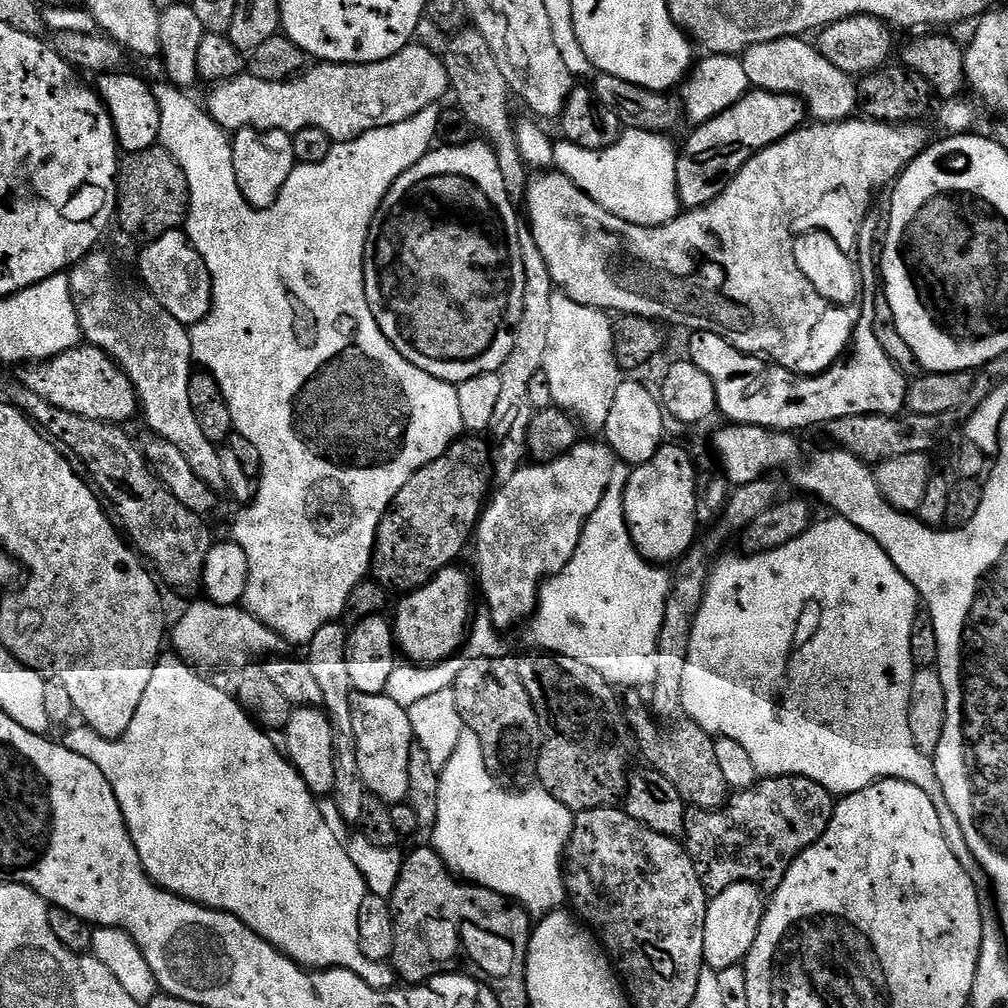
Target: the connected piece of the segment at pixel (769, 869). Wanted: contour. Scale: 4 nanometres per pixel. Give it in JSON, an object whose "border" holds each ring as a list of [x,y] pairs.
{"border":[[[774,776],[761,779],[752,788],[736,792],[723,808],[689,807],[688,813],[686,814],[686,822],[684,823],[683,839],[686,841],[689,858],[692,859],[694,866],[700,871],[702,886],[710,894],[721,892],[735,884],[754,884],[761,890],[774,890],[780,885],[782,878],[786,878],[786,874],[790,870],[792,863],[794,863],[807,848],[814,846],[814,842],[818,842],[818,838],[822,838],[822,834],[826,834],[826,830],[830,826],[830,818],[834,814],[835,809],[836,800],[832,793],[825,790],[822,786],[818,786],[818,782],[810,782],[801,776]]]}

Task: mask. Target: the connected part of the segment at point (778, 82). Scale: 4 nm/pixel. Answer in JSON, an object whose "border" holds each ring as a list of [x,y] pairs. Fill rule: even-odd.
{"border":[[[788,36],[785,39],[775,39],[774,42],[756,43],[741,53],[749,85],[759,91],[796,95],[804,102],[809,117],[817,123],[840,123],[849,119],[857,111],[855,79],[834,66],[813,43],[810,45],[806,41],[803,37]]]}

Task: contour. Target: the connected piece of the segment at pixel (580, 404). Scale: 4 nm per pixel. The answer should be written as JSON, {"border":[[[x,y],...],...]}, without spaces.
{"border":[[[559,290],[553,291],[550,298],[550,335],[546,345],[546,362],[543,371],[550,381],[553,405],[575,416],[585,429],[588,427],[596,434],[603,433],[606,418],[610,418],[610,406],[614,406],[614,394],[618,394],[618,386],[622,382],[622,369],[616,360],[613,317],[600,308],[582,306]]]}

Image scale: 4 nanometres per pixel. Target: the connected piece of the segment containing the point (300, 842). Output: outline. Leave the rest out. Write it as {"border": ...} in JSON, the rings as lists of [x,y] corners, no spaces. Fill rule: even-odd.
{"border":[[[161,655],[160,661],[154,666],[154,678],[150,678],[150,686],[146,686],[146,694],[142,694],[142,706],[138,706],[138,714],[134,714],[134,722],[130,722],[130,730],[126,730],[126,734],[122,734],[116,740],[97,739],[96,748],[88,748],[92,744],[93,737],[84,736],[83,727],[80,729],[72,726],[67,729],[67,732],[69,731],[67,739],[74,754],[82,754],[82,758],[90,758],[90,762],[94,762],[94,766],[98,766],[98,770],[106,774],[106,782],[110,782],[114,790],[114,798],[118,798],[122,818],[128,825],[128,833],[132,835],[132,841],[142,858],[142,866],[147,870],[148,877],[167,892],[179,896],[181,900],[190,900],[194,904],[204,905],[205,908],[213,908],[215,912],[236,916],[246,926],[250,926],[254,934],[258,934],[266,942],[280,949],[301,968],[309,970],[345,968],[358,974],[358,978],[362,978],[362,982],[366,982],[366,986],[374,990],[388,990],[393,987],[394,969],[391,963],[371,961],[359,949],[358,916],[359,907],[362,906],[366,893],[364,879],[358,866],[354,866],[354,862],[350,862],[350,858],[344,855],[342,842],[338,842],[334,834],[326,830],[326,821],[322,818],[317,797],[313,796],[302,782],[295,766],[288,761],[287,755],[278,747],[277,741],[275,744],[272,741],[275,739],[245,712],[235,695],[224,696],[223,690],[218,685],[203,680],[199,675],[203,676],[193,665],[185,664],[179,656]]]}

